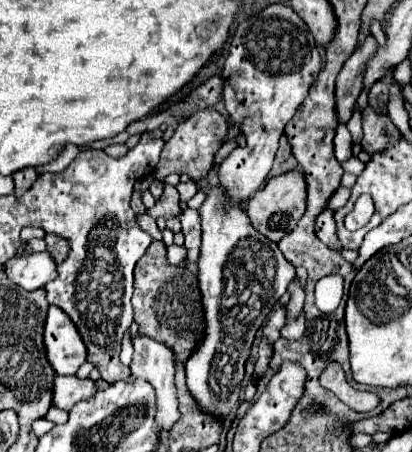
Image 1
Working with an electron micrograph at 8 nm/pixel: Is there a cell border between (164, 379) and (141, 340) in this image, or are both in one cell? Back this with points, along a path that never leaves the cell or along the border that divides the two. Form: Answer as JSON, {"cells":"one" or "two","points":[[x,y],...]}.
{"cells":"one","points":[[161,360]]}

